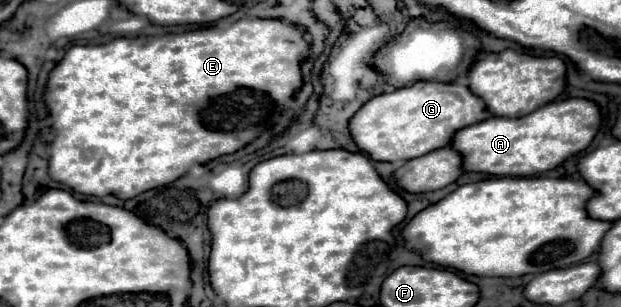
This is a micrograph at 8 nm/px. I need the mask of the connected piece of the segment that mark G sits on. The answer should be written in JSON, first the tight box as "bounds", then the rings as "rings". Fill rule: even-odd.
{"bounds":[349,82,489,162],"rings":[[[415,82],[369,98],[349,120],[353,142],[379,162],[405,162],[431,148],[443,148],[459,128],[489,118],[485,104],[467,88],[443,82]]]}

